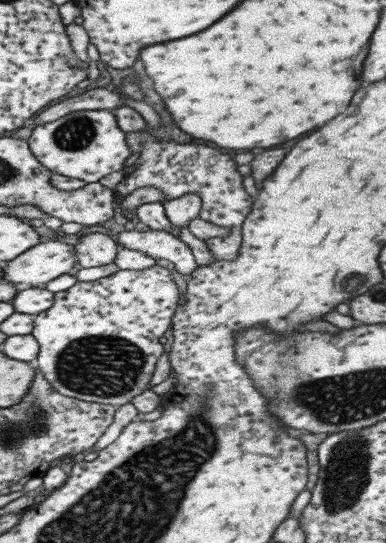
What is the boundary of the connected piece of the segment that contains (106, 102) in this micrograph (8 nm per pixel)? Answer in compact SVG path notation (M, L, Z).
M103 87L93 88L78 96L67 98L61 103L54 104L53 107L48 107L45 111L42 111L37 115L37 119L34 120L35 127L44 125L45 123L55 122L64 115L69 115L76 111L115 111L121 106L123 106L123 102L121 102L121 98L119 98L117 92L109 91L109 89Z

